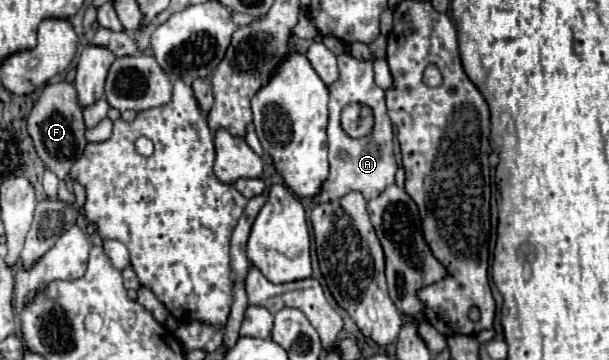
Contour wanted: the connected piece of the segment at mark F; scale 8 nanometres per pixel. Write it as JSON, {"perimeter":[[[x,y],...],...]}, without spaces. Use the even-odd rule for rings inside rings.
{"perimeter":[[[67,81],[47,85],[39,99],[35,101],[29,117],[27,117],[27,129],[33,139],[33,145],[45,163],[47,169],[51,169],[59,179],[65,179],[73,167],[73,163],[79,159],[83,153],[87,141],[85,141],[85,125],[83,125],[83,115],[81,107],[77,103],[77,93],[75,87]]]}

